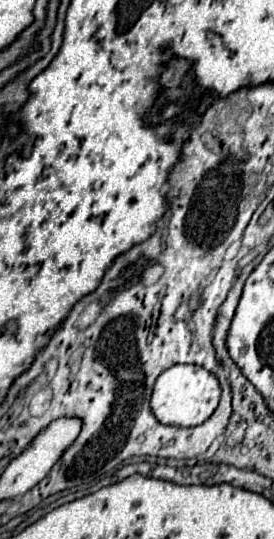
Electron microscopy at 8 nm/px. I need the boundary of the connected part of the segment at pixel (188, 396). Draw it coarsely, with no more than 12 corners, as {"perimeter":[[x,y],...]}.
{"perimeter":[[196,364],[158,376],[160,424],[192,428],[214,414],[220,384]]}

